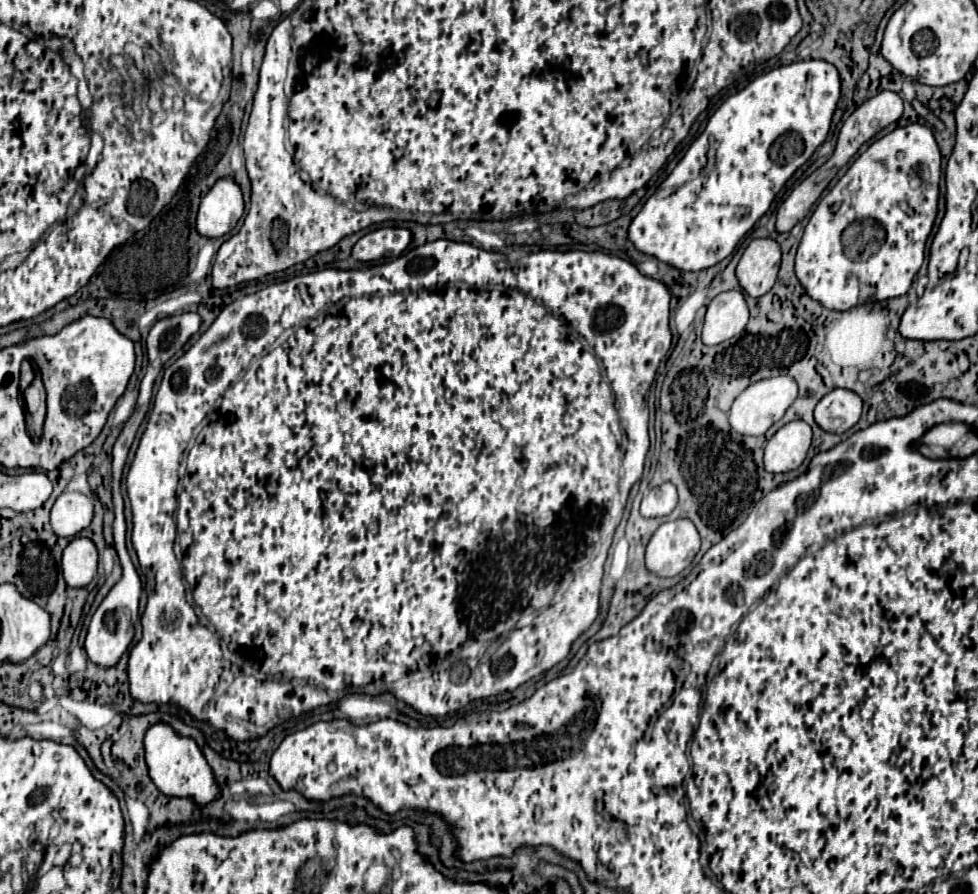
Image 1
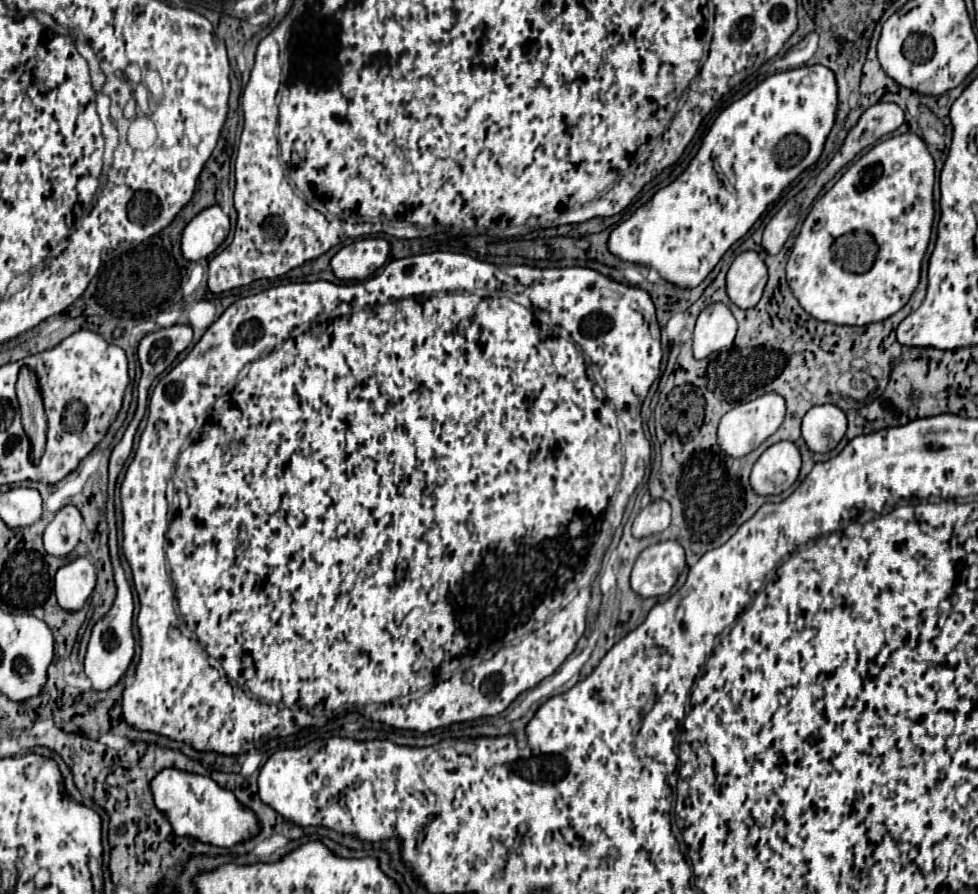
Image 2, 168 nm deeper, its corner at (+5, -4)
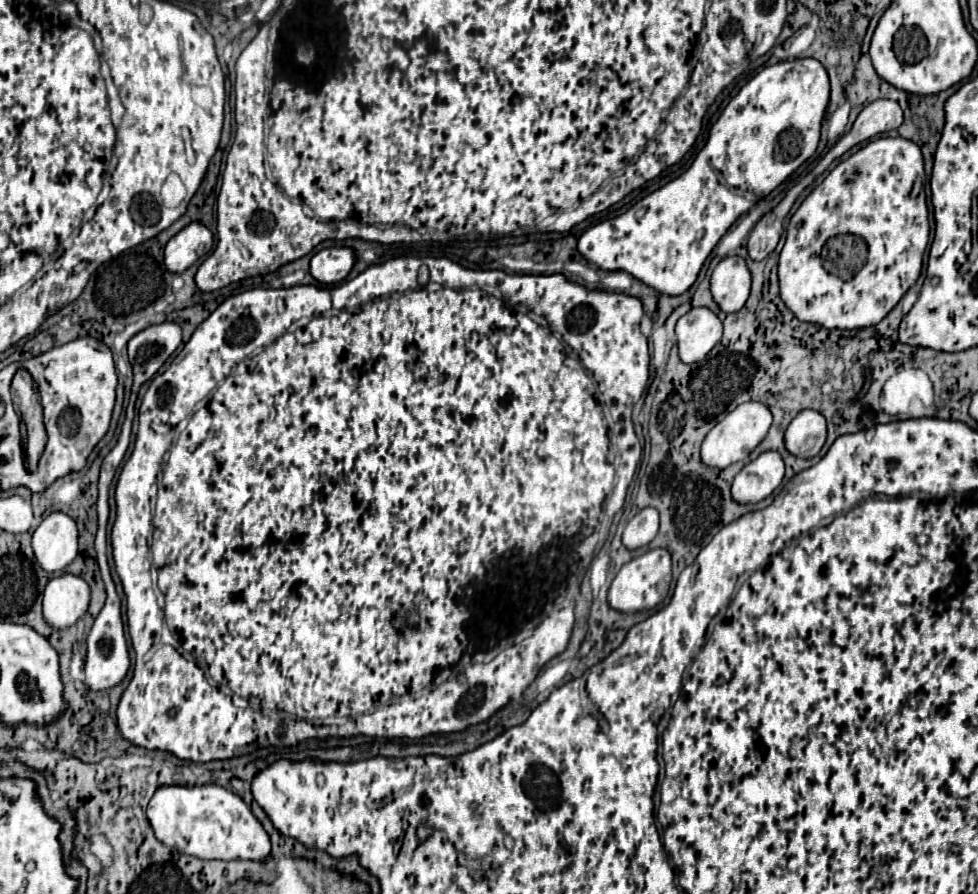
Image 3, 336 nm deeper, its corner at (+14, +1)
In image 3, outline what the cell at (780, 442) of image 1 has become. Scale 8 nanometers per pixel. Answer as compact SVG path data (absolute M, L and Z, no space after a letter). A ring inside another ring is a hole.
M763 452L735 476L731 496L737 504L761 502L781 484L783 474L785 464L781 464L781 456L777 452Z

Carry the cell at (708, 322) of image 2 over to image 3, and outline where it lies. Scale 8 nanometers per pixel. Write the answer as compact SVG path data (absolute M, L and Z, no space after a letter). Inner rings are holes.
M691 308L675 326L681 362L701 362L721 340L721 332L723 324L709 308Z

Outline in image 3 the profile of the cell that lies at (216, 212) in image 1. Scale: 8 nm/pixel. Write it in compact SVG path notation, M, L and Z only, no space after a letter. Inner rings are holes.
M191 222L175 234L165 246L165 268L169 272L185 272L191 264L203 258L213 246L213 234L199 222Z

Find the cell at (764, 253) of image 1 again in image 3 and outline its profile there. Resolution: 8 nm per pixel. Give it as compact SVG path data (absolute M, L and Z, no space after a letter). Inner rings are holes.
M741 256L723 258L711 274L711 294L725 314L739 312L749 298L751 274Z

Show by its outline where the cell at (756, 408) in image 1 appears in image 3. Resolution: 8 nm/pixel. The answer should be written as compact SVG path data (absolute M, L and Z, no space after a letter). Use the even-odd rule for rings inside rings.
M745 402L745 404L737 406L703 440L703 446L701 446L701 462L705 466L721 468L723 470L723 468L731 466L733 462L745 460L761 444L761 440L765 438L769 426L771 426L771 412L761 402Z

